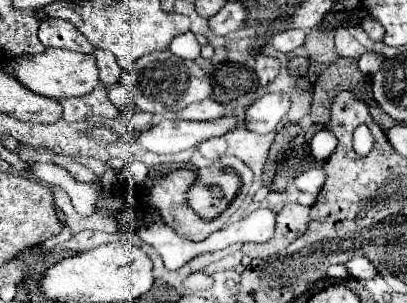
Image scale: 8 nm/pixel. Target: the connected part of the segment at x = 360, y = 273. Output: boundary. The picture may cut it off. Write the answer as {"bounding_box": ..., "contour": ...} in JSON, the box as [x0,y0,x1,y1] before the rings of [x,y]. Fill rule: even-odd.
{"bounding_box":[344,257,380,279],"contour":[[[354,257],[344,265],[352,273],[352,277],[356,277],[356,279],[376,279],[376,277],[380,277],[380,271],[366,257]]]}

